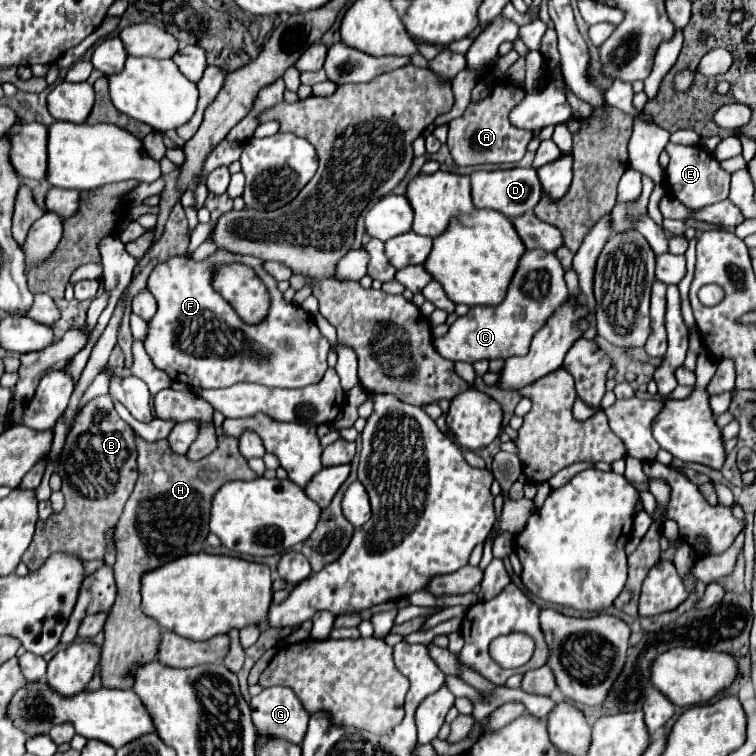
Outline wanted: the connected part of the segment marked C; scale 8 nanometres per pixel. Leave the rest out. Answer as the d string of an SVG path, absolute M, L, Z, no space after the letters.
M540 248L526 250L512 276L504 302L498 306L472 306L466 316L458 318L450 326L450 332L446 336L434 340L434 346L444 358L470 364L474 364L476 360L526 356L532 336L544 326L544 320L548 320L548 316L552 316L552 312L564 302L564 296L568 296L568 288L560 260L552 252L544 252Z

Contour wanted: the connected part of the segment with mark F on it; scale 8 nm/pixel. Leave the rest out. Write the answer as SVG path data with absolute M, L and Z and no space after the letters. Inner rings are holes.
M222 248L208 258L210 262L198 262L192 256L172 256L152 270L146 288L156 298L158 310L148 322L144 350L154 366L176 382L204 388L228 388L236 382L256 382L272 388L302 388L320 382L328 368L326 356L330 352L330 342L320 334L314 318L304 308L284 300L278 282L264 270L264 260ZM220 260L240 260L264 278L272 294L272 312L264 324L240 324L232 306L218 292L212 292L208 268L220 264Z

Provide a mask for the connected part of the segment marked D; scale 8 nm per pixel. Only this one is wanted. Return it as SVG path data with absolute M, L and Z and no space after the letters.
M510 168L510 170L476 170L470 174L472 180L472 202L476 208L488 208L504 214L506 218L516 218L540 202L540 182L534 168Z

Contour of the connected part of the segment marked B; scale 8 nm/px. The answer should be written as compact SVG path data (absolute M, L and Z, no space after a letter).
M98 396L90 404L86 404L80 412L80 416L76 418L74 428L70 430L70 434L66 438L66 444L64 444L64 450L60 456L60 464L56 470L62 478L62 494L66 498L64 510L58 514L52 514L48 520L38 520L34 540L22 556L22 562L28 566L30 572L40 568L40 564L44 564L44 560L52 552L76 552L84 560L102 560L104 558L106 546L108 546L104 532L116 526L116 522L124 510L124 504L130 498L134 484L138 480L136 458L138 458L138 454L136 454L134 430L118 416L118 412L114 410L112 398Z

